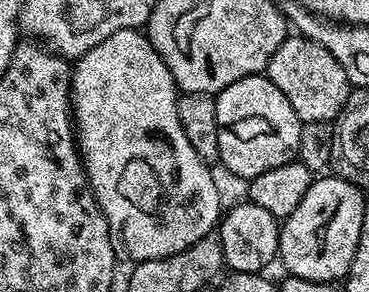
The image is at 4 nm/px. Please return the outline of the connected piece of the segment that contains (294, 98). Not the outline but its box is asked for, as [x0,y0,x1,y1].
[265,35,351,124]

